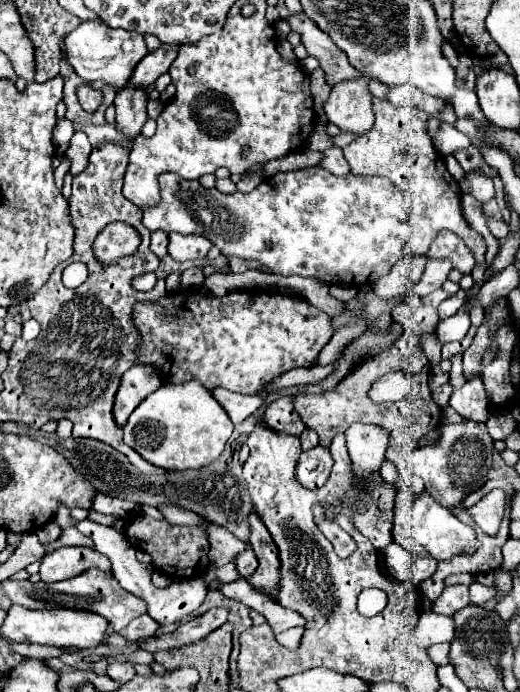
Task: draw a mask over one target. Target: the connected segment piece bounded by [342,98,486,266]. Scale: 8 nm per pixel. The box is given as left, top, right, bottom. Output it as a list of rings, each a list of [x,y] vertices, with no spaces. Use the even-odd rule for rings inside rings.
[[[372,98],[372,110],[376,116],[376,130],[366,132],[362,138],[356,138],[352,144],[342,148],[342,152],[350,164],[352,174],[386,176],[410,200],[412,236],[404,246],[406,256],[426,254],[432,240],[440,232],[454,232],[472,250],[476,258],[476,266],[482,264],[486,254],[484,238],[470,228],[470,224],[462,214],[460,186],[446,170],[444,158],[432,146],[432,138],[428,138],[428,132],[426,132],[428,114],[416,108],[396,108],[386,98]]]

